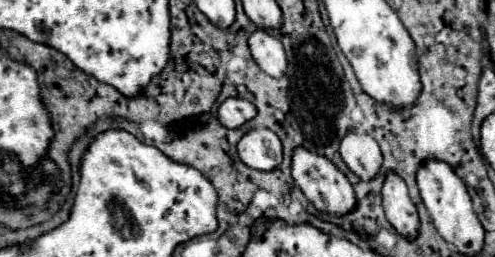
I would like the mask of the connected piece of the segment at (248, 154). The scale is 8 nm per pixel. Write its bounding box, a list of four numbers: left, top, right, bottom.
[238,129,282,171]

